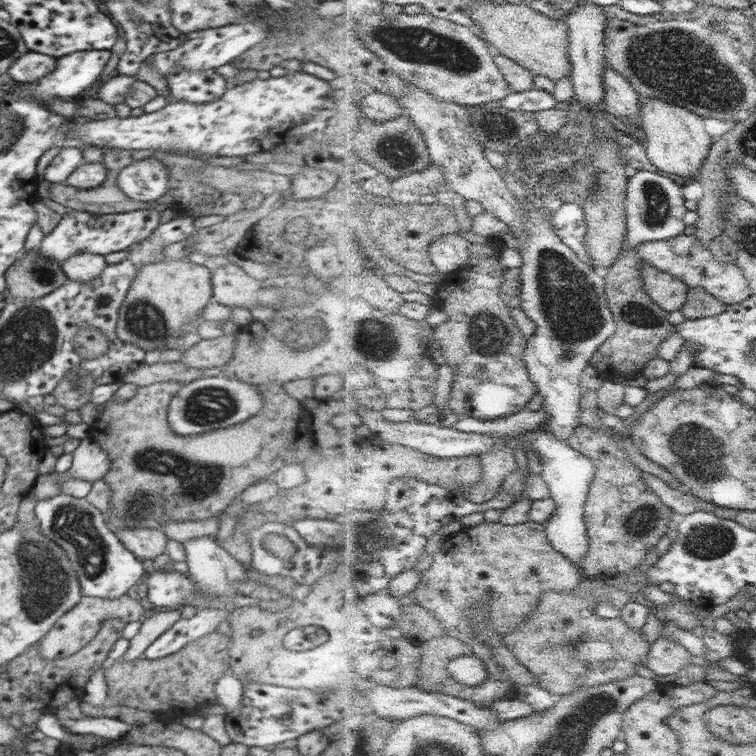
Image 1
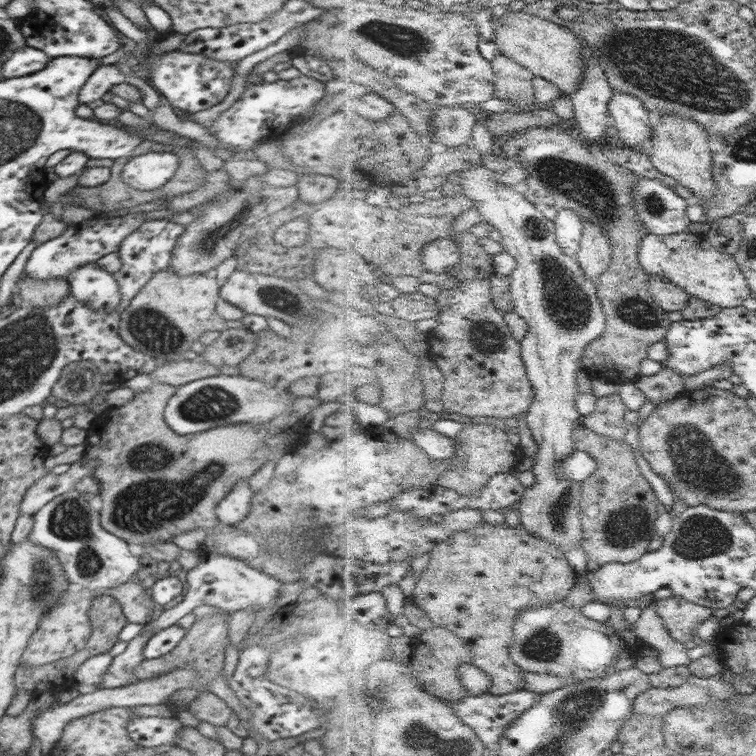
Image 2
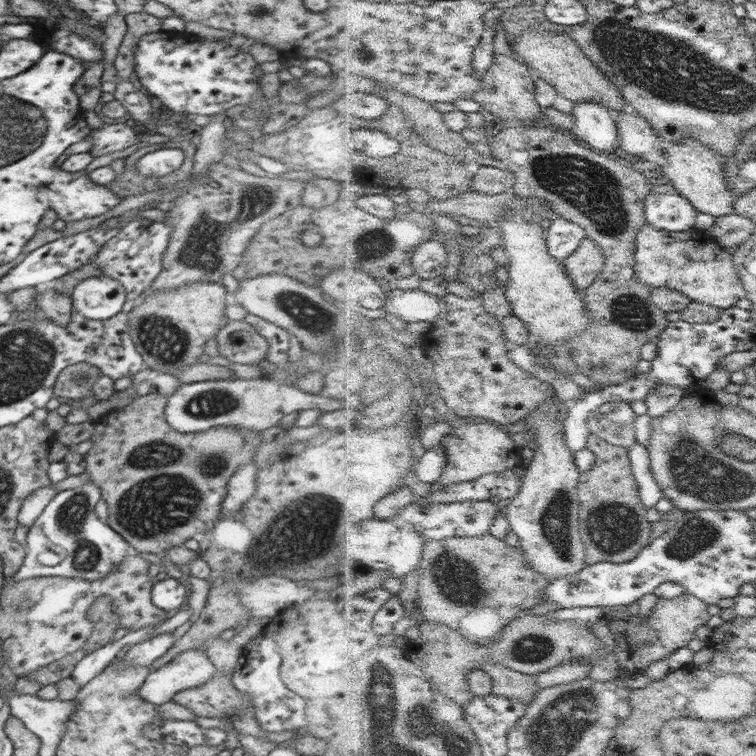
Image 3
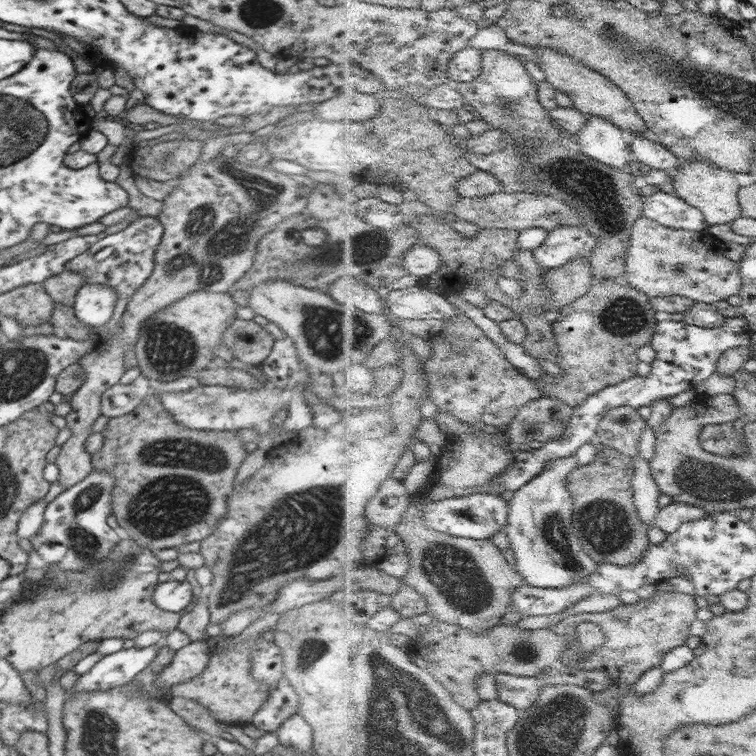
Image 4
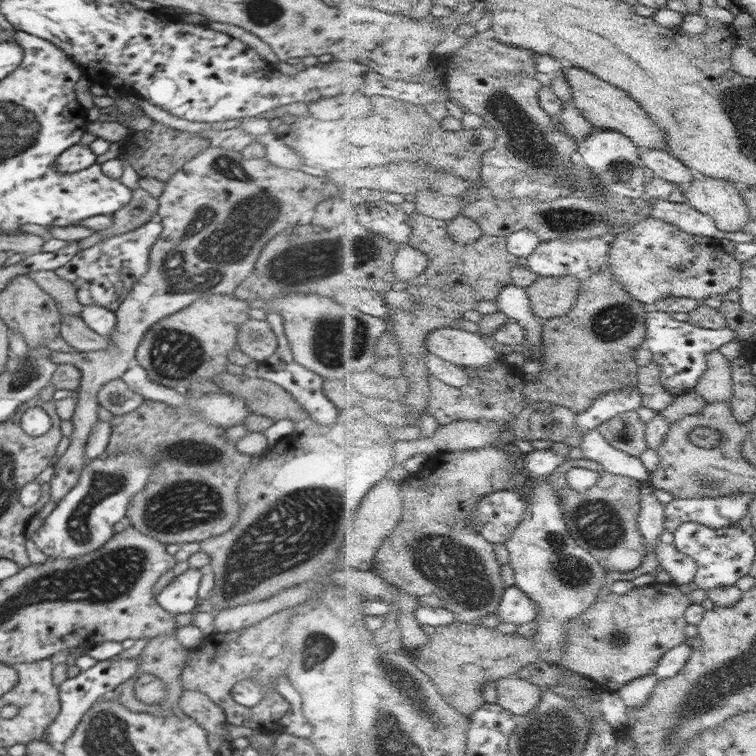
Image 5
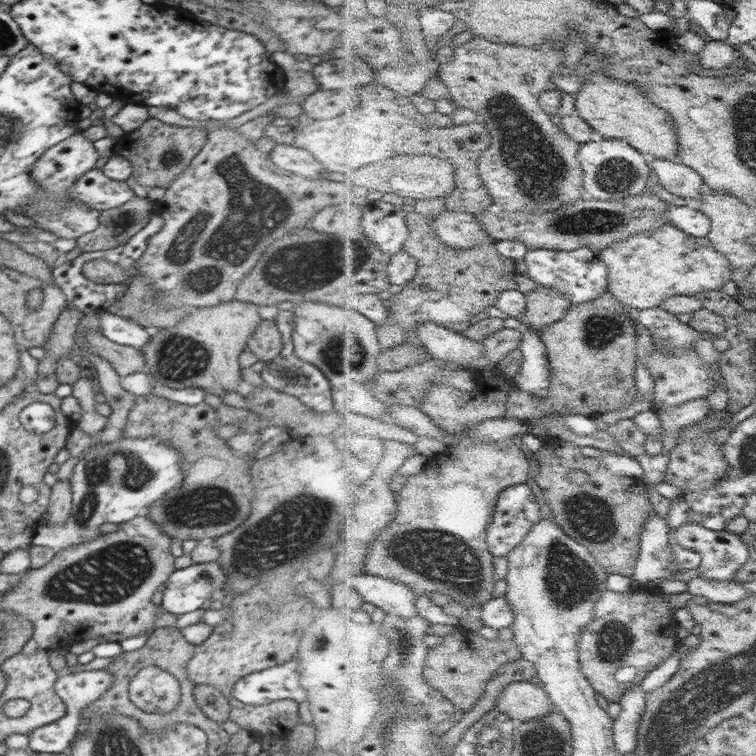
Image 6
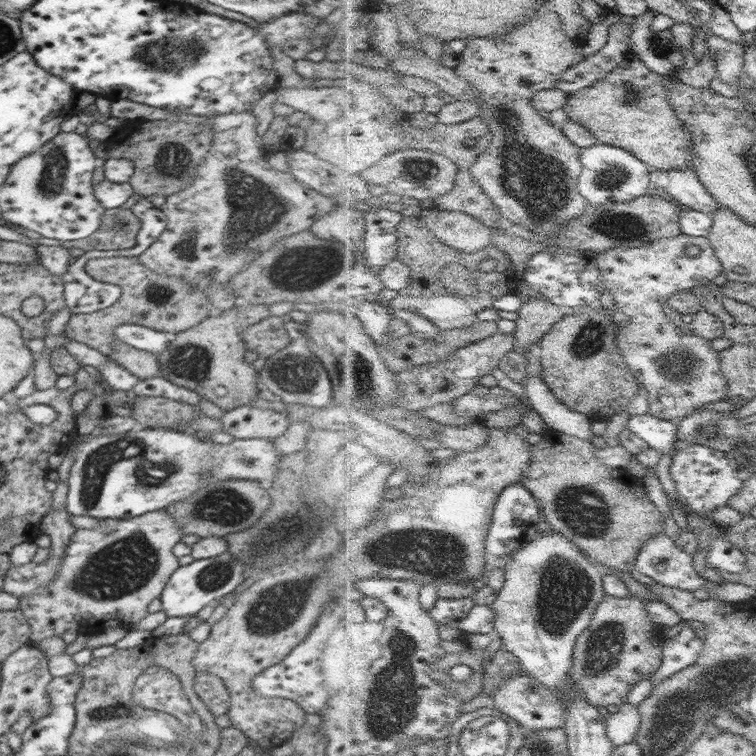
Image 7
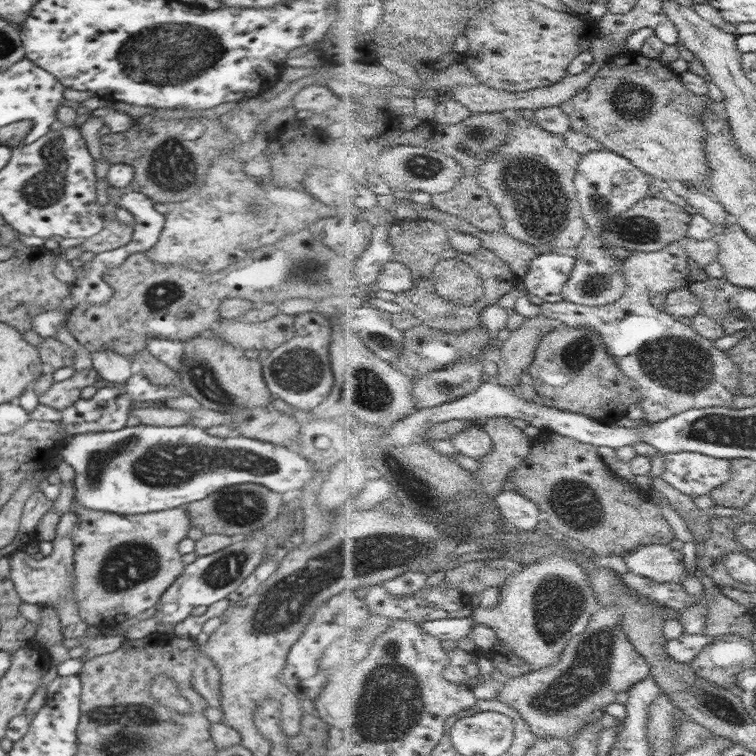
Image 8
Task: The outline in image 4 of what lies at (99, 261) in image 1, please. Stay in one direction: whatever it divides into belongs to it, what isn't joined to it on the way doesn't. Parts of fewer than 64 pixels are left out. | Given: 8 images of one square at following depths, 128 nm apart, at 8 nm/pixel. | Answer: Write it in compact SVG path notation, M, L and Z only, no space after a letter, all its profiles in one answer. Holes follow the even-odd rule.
M108 281L83 284L75 296L73 309L80 322L88 327L104 326L112 318L118 296Z

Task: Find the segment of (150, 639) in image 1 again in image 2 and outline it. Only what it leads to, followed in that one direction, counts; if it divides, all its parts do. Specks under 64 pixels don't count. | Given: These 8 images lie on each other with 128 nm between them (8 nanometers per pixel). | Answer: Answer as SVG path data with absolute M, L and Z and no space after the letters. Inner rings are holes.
M140 632L140 634L130 640L126 650L113 658L113 662L106 673L104 673L104 677L102 677L100 689L116 688L132 683L132 680L134 680L134 670L138 669L139 664L145 660L142 650L152 635L154 634Z

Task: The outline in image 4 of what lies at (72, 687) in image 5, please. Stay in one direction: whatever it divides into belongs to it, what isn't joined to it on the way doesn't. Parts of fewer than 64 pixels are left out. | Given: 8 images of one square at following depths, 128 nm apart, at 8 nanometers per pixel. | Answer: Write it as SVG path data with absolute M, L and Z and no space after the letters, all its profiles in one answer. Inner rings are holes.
M161 643L148 648L120 650L104 656L90 671L80 675L72 689L73 694L84 690L110 690L129 684L135 676L146 669L157 656Z

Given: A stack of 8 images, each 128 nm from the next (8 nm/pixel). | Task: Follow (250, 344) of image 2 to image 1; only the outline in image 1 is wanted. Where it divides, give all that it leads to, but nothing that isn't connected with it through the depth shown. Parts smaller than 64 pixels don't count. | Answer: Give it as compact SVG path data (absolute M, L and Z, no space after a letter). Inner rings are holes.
M236 334L202 339L188 349L182 348L184 356L181 362L190 367L197 365L202 368L222 367L234 358L234 348L236 348Z

